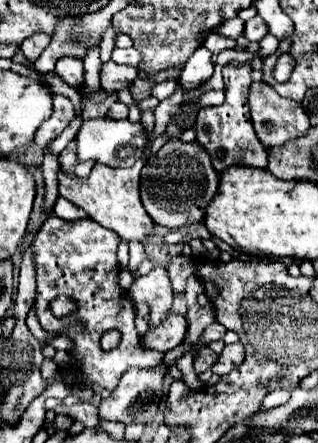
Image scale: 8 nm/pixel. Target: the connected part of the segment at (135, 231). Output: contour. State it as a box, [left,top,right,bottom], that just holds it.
[58,161,154,243]

